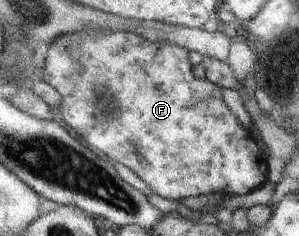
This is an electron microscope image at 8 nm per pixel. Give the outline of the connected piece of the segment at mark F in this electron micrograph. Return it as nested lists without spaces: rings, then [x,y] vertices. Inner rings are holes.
[[[94,29],[58,37],[43,52],[43,76],[50,86],[53,86],[63,96],[60,112],[65,123],[79,134],[93,150],[100,150],[111,162],[121,162],[134,172],[149,188],[162,198],[177,200],[180,205],[187,198],[194,198],[214,193],[250,194],[256,188],[268,182],[268,162],[263,148],[257,144],[256,138],[248,132],[245,126],[234,116],[234,112],[222,100],[223,88],[216,86],[207,79],[198,79],[192,74],[192,64],[188,49],[167,42],[148,42],[146,38],[134,32],[108,32],[104,29]]]

